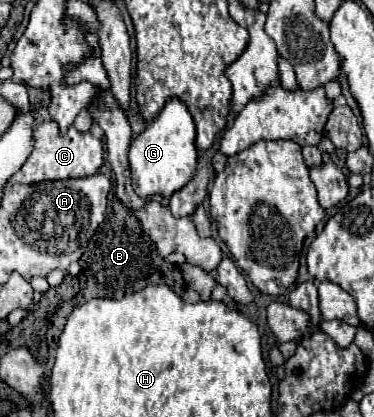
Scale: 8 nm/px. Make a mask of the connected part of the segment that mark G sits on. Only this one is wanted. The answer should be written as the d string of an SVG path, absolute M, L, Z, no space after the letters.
M170 97L158 117L132 141L130 145L130 171L132 185L138 195L164 195L166 199L182 189L196 169L196 125L194 119L178 97Z

